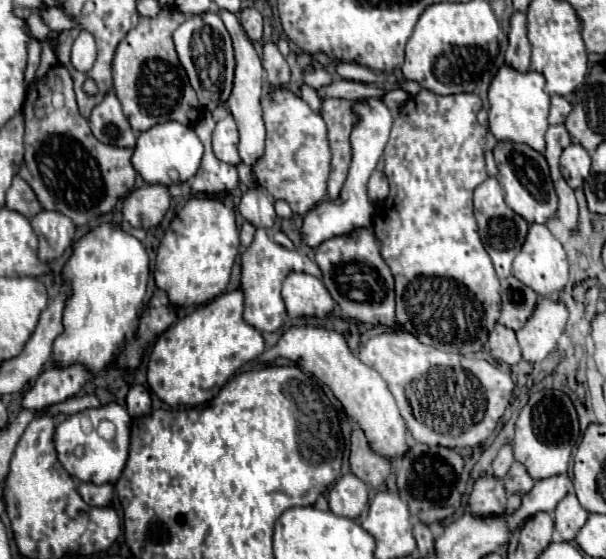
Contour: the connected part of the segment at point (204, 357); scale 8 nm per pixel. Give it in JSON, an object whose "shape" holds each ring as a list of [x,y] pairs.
{"shape":[[[242,290],[224,292],[206,306],[192,310],[168,330],[164,330],[152,346],[148,360],[150,390],[170,406],[198,406],[210,402],[226,380],[264,352],[262,334],[244,322]]]}

